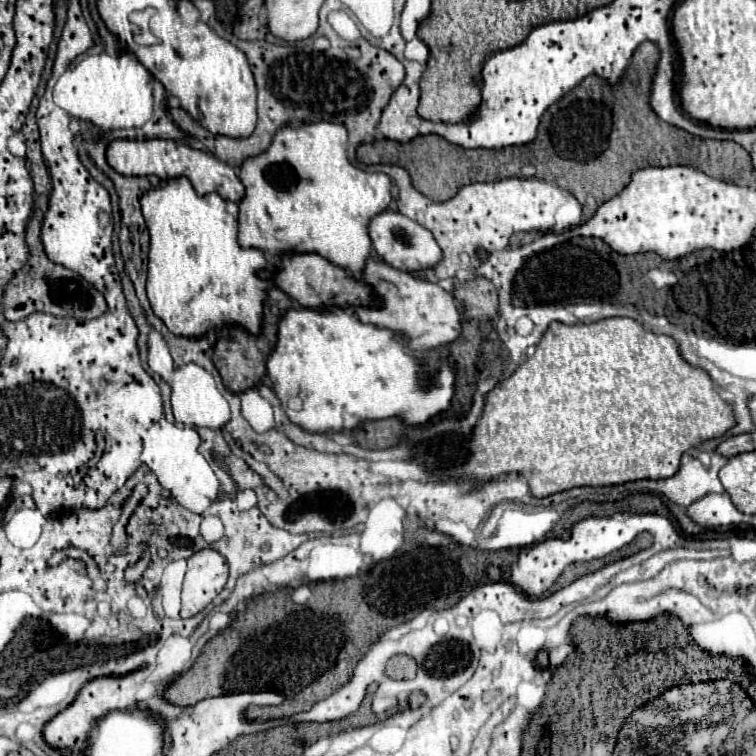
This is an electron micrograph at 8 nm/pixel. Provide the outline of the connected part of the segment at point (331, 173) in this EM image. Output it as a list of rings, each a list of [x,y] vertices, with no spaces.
[[[320,121],[314,125],[302,125],[300,129],[282,127],[264,153],[258,157],[248,157],[240,165],[240,181],[246,187],[242,201],[238,201],[240,245],[268,251],[272,255],[282,255],[286,251],[318,253],[348,273],[362,273],[372,251],[368,221],[380,211],[388,209],[394,195],[388,175],[362,171],[350,165],[346,159],[346,141],[346,129],[336,123]]]

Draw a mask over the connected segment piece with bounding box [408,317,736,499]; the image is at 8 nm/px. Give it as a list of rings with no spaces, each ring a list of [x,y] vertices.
[[[608,317],[608,319],[600,319],[596,323],[588,323],[588,325],[564,325],[564,323],[552,323],[546,333],[542,335],[540,343],[536,345],[534,353],[504,381],[500,381],[492,391],[488,391],[484,395],[484,409],[482,415],[476,423],[476,427],[472,429],[470,437],[466,435],[444,435],[440,439],[430,439],[426,443],[418,443],[412,447],[412,455],[408,461],[416,461],[418,465],[426,467],[430,473],[434,473],[436,477],[444,477],[444,479],[466,479],[472,485],[484,485],[486,481],[494,481],[502,475],[508,473],[518,473],[522,477],[526,477],[528,485],[530,485],[530,493],[532,497],[548,497],[560,491],[568,491],[574,487],[606,487],[606,485],[620,485],[626,481],[636,481],[636,479],[666,479],[672,477],[678,471],[680,465],[680,457],[684,451],[688,451],[690,447],[712,439],[712,437],[720,437],[724,435],[732,425],[734,425],[734,415],[732,409],[726,401],[722,401],[714,389],[712,379],[706,375],[706,371],[688,365],[680,351],[678,345],[674,343],[672,337],[668,335],[654,335],[650,331],[646,331],[638,321],[628,319],[628,317]]]

